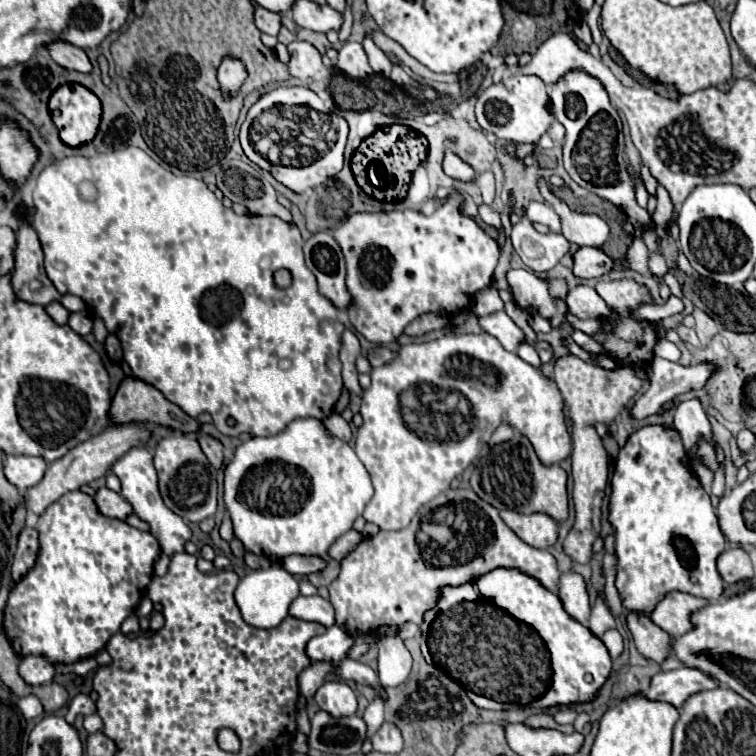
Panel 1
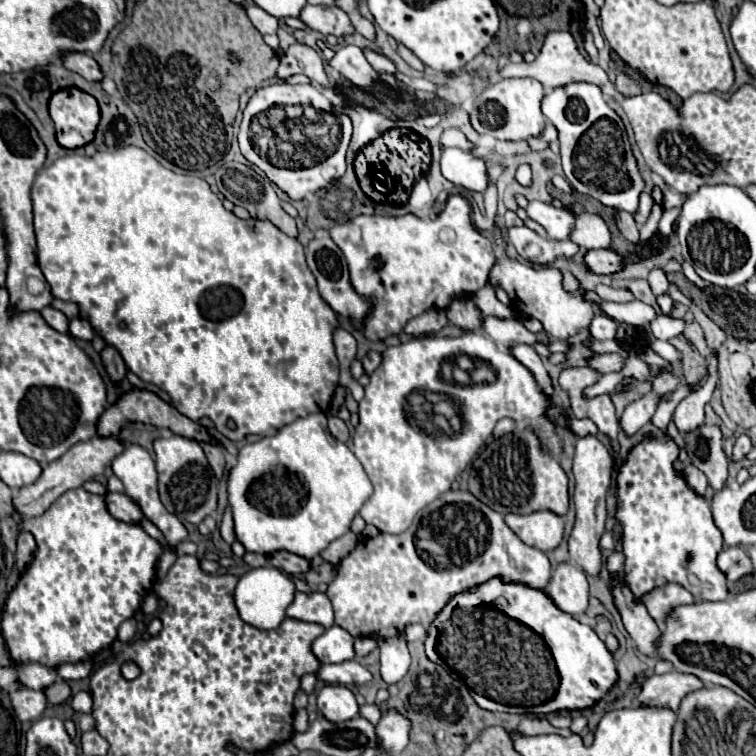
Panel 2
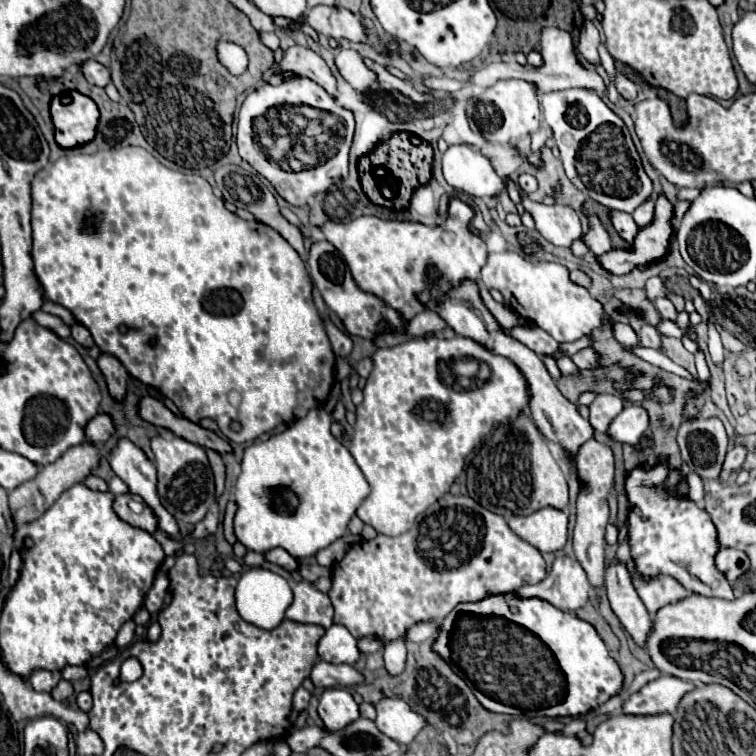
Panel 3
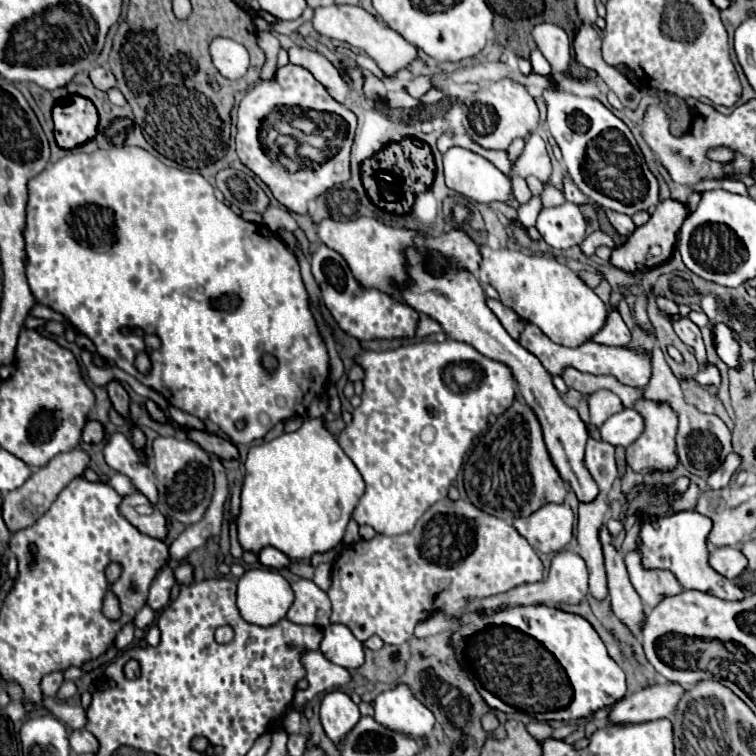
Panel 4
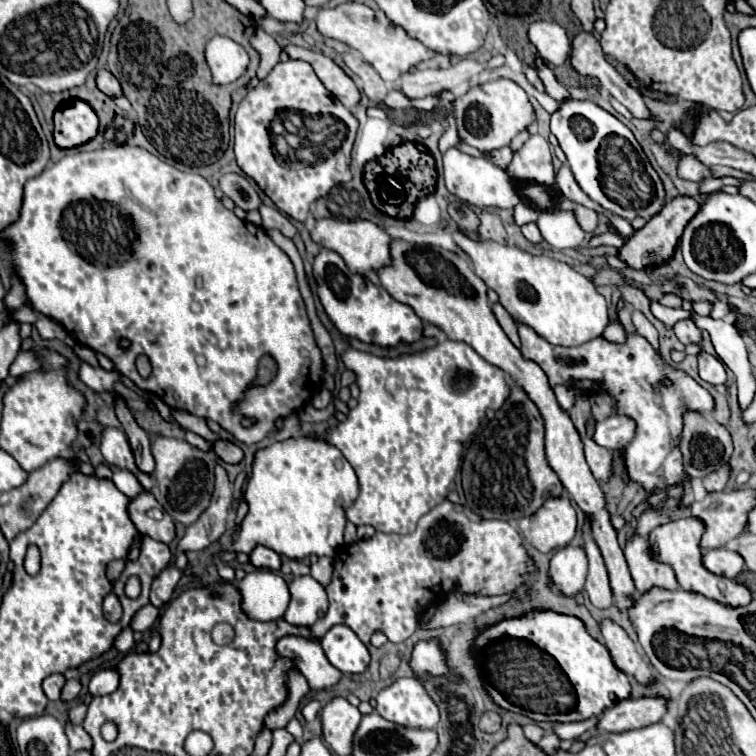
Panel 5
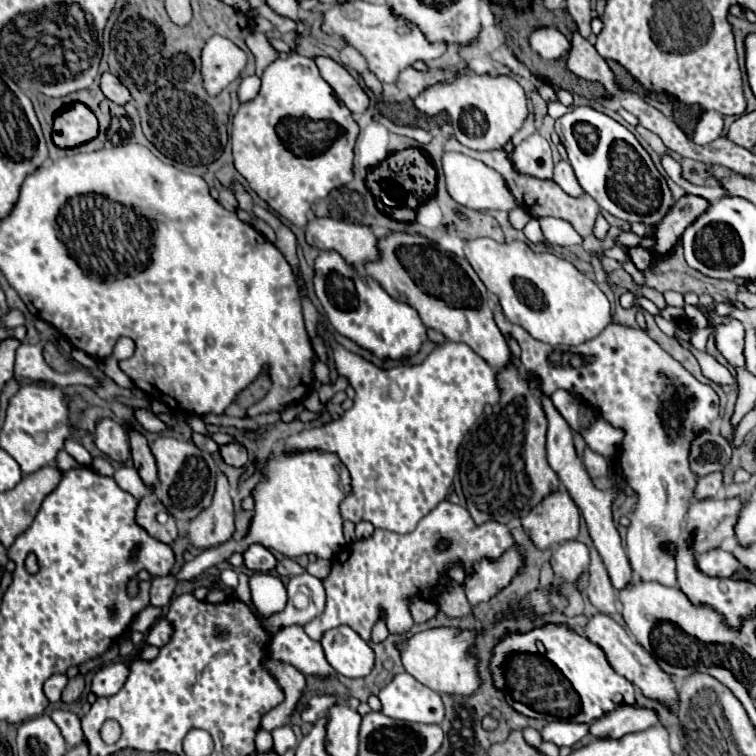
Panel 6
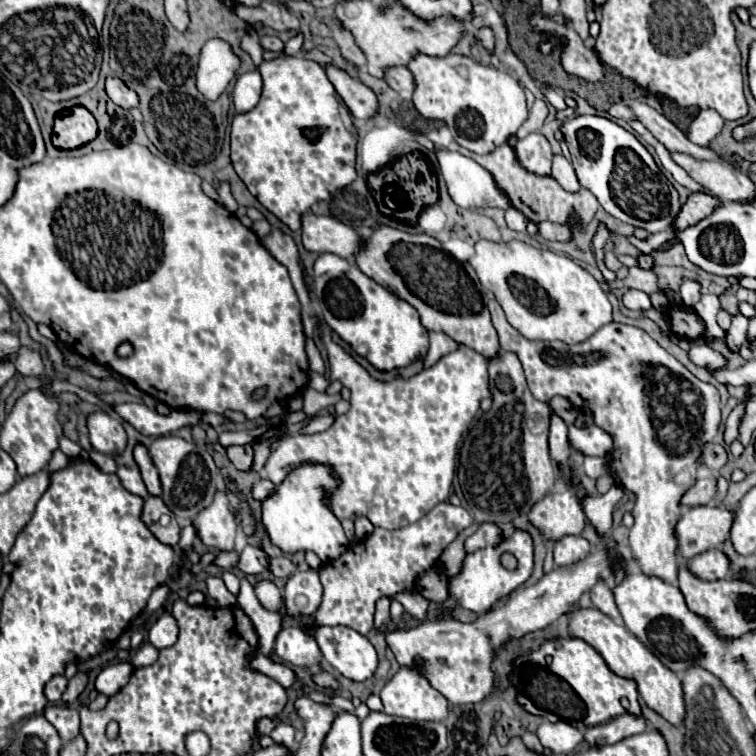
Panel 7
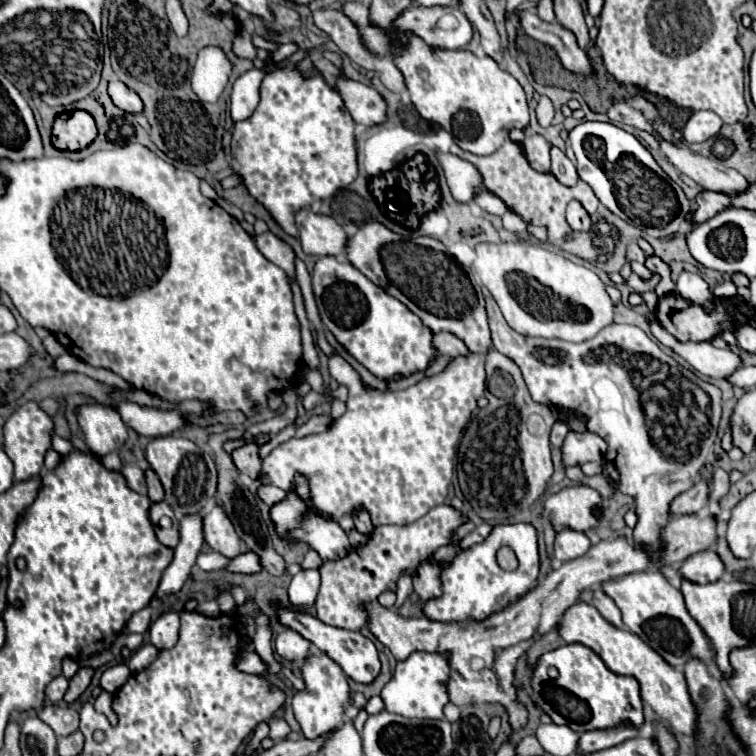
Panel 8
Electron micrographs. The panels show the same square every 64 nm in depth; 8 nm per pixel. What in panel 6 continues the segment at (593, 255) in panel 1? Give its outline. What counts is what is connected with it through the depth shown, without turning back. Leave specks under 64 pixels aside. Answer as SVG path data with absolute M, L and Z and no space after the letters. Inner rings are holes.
M686 194L676 202L676 208L668 212L668 216L664 218L664 224L660 224L660 228L651 228L651 231L656 239L669 239L675 245L686 230L686 226L690 226L706 210L708 210L706 198ZM630 248L628 256L632 258L632 262L636 264L638 270L646 270L646 268L652 264L654 252L648 252L648 250L644 250L644 248Z

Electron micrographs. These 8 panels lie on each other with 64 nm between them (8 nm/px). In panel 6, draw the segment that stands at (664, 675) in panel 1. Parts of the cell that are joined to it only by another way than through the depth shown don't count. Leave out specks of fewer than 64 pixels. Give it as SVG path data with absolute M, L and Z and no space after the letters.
M624 704L624 708L618 708L616 712L610 712L608 716L596 720L594 724L590 724L590 734L594 738L612 738L618 740L626 734L632 732L640 732L646 730L650 726L658 724L658 718L652 710L646 708L628 708Z

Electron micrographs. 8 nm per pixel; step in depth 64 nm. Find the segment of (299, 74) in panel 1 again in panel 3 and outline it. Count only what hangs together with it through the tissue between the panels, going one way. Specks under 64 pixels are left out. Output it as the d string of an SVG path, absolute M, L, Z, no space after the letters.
M298 44L288 48L282 54L282 60L276 66L276 74L284 72L284 70L292 70L292 72L300 72L302 76L308 76L310 80L318 82L330 96L338 94L336 78L334 78L332 70L322 60L322 56L316 54L310 48L304 48L304 46L298 46Z

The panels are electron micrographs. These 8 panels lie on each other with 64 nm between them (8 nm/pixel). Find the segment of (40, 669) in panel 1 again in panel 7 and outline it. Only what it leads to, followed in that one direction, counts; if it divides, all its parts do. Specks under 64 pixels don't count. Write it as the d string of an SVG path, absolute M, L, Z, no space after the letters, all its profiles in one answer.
M54 676L54 678L46 684L46 688L44 688L46 698L48 698L50 702L60 702L60 698L62 698L62 694L64 694L64 690L66 690L66 684L68 684L66 676Z

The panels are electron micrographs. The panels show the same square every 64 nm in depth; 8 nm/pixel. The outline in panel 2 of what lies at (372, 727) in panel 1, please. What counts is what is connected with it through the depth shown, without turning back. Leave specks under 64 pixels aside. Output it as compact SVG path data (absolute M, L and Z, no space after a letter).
M365 704L360 707L360 715L376 724L376 720L381 717L382 711L376 704Z

